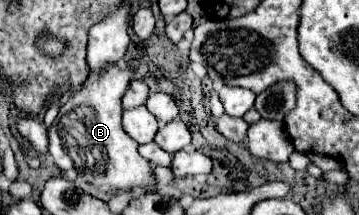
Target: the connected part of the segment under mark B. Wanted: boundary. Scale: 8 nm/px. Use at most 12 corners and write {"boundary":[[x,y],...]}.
{"boundary":[[127,64],[91,72],[49,130],[49,154],[95,186],[153,184],[123,130]]}

